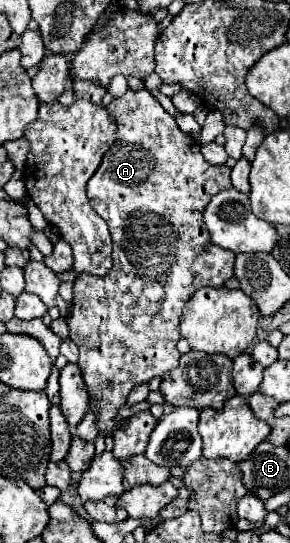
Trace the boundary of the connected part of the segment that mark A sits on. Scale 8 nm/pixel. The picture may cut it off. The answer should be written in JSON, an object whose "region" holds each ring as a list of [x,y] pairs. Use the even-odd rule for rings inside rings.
{"region":[[[128,90],[124,96],[114,98],[114,102],[112,102],[112,116],[116,120],[116,142],[110,146],[110,150],[102,158],[96,174],[90,178],[90,182],[88,182],[88,198],[92,202],[92,208],[106,220],[106,224],[110,228],[112,242],[114,242],[114,252],[112,252],[114,266],[112,266],[112,270],[104,278],[98,278],[98,276],[78,276],[76,278],[76,284],[74,284],[74,304],[72,304],[70,316],[66,318],[68,328],[70,328],[70,340],[80,350],[78,366],[82,368],[82,376],[84,376],[84,382],[88,384],[90,398],[96,400],[98,426],[100,426],[100,432],[104,432],[104,434],[112,434],[114,430],[118,430],[120,424],[116,424],[116,412],[118,412],[120,406],[126,404],[126,398],[128,398],[128,394],[130,394],[130,390],[134,386],[144,384],[144,382],[148,382],[154,376],[164,376],[166,372],[170,372],[170,370],[174,370],[178,366],[180,352],[176,350],[176,342],[180,338],[178,324],[180,324],[180,318],[182,318],[184,304],[202,286],[224,286],[224,282],[234,276],[234,260],[236,260],[236,256],[232,252],[226,252],[222,248],[214,248],[210,244],[210,236],[206,236],[206,224],[202,220],[202,212],[204,212],[206,204],[210,202],[210,198],[214,194],[226,190],[226,188],[232,188],[232,184],[230,184],[230,168],[228,166],[212,166],[212,164],[208,164],[204,160],[202,152],[200,152],[200,146],[190,146],[192,138],[178,128],[176,120],[160,106],[160,102],[148,90],[138,90],[138,92]]]}

